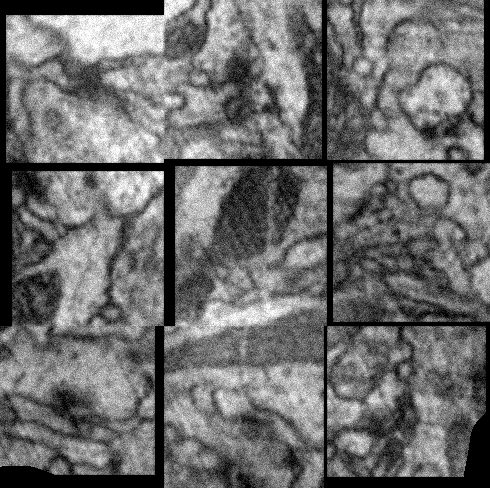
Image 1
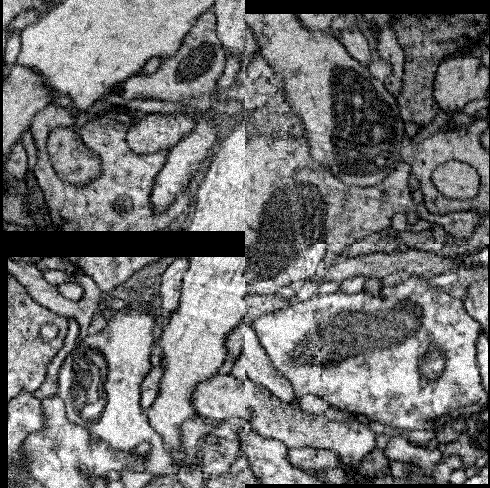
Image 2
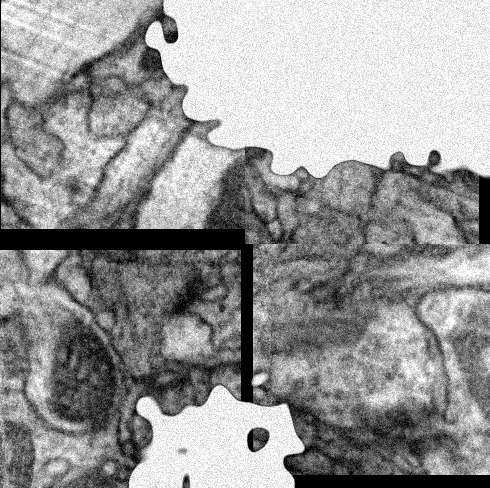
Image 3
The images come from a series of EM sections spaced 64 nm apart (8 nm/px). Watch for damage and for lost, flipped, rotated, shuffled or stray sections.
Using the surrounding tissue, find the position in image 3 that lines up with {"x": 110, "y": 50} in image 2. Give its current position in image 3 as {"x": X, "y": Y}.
{"x": 78, "y": 30}

